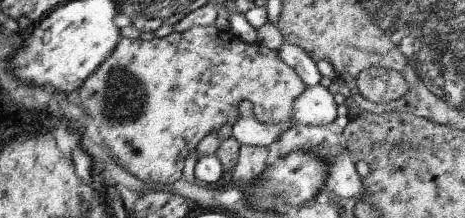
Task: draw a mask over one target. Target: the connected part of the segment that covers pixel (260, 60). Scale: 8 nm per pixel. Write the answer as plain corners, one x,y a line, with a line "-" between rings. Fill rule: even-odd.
193,26
184,32
173,32
167,37
160,39
154,38
152,41
144,41
140,38
129,39
122,37
117,49
104,61
103,65
78,89
79,97
82,97
86,105
86,113
90,115
92,121
100,131
100,138
111,149
112,154
118,157
119,165
139,177
142,181
158,184
172,184
183,177
183,168
185,167
186,156
189,152
196,149
203,141
204,137
211,132
218,132
224,124
233,127
237,119
237,112
240,101
249,100
254,106
254,115
265,124
285,124
293,113
294,101
307,89
304,81
280,58
276,51
271,51
256,41
252,44
243,42
232,32
221,31
215,26

